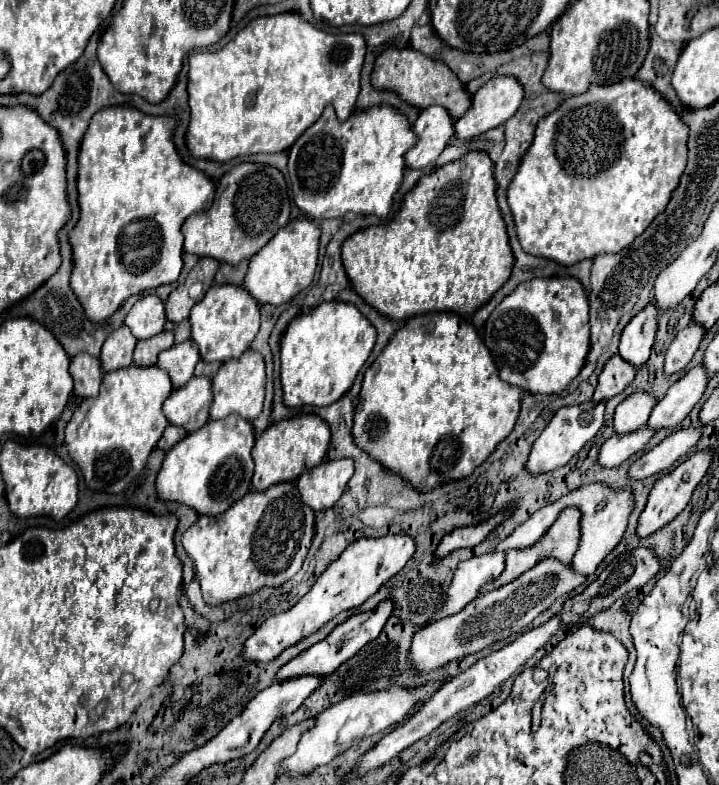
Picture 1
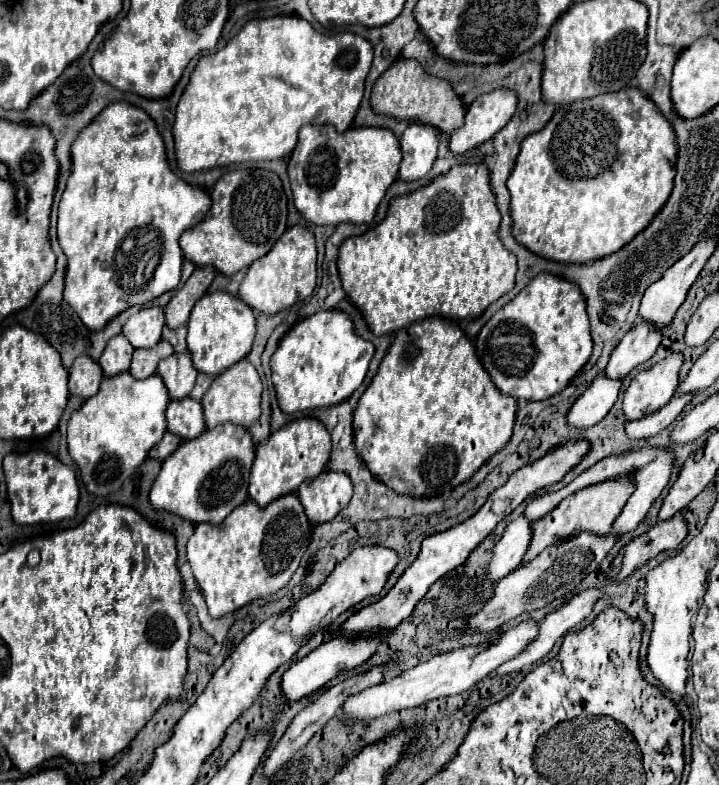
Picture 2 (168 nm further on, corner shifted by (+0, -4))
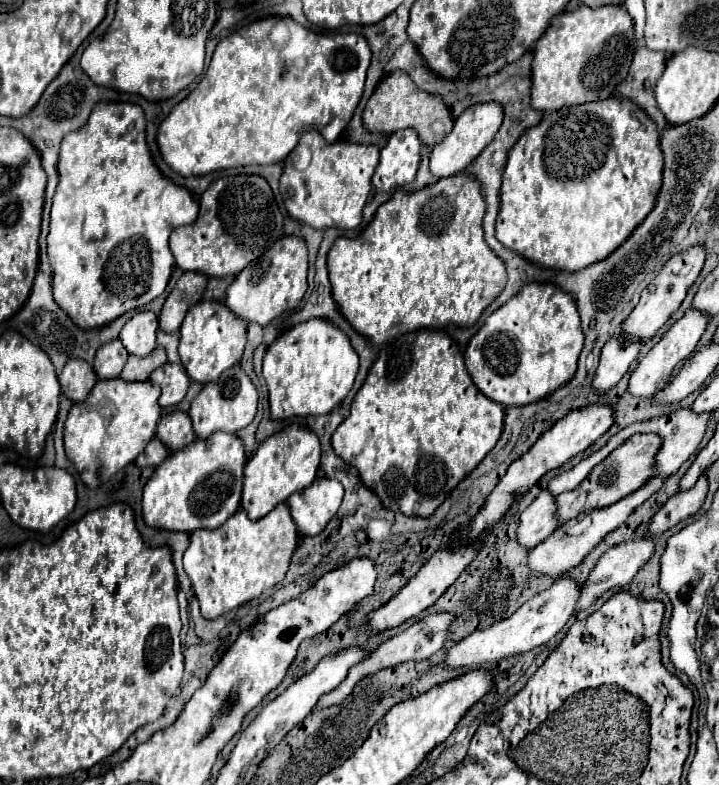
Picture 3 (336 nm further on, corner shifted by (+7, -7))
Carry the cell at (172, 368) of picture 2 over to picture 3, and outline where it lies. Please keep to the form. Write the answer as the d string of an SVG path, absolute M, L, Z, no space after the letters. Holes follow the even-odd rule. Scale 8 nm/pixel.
M165 363L163 367L151 373L149 381L161 387L161 397L159 397L161 407L177 405L185 397L189 387L189 377L181 363Z

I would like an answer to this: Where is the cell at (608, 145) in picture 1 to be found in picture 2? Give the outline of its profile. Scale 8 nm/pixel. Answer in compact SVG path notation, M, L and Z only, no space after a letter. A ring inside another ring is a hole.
M624 88L620 92L594 96L590 100L576 100L568 106L562 106L554 112L552 120L542 130L538 130L536 134L530 134L522 142L522 150L516 158L516 166L514 166L514 170L508 178L508 190L510 190L510 196L512 196L512 202L510 202L512 228L510 228L510 232L516 238L516 242L526 246L534 254L540 254L542 258L548 258L548 260L554 260L554 262L586 264L586 262L610 256L612 252L618 252L622 246L626 246L638 232L642 232L652 222L656 212L664 206L664 202L668 200L668 196L672 192L672 186L674 186L676 152L678 152L676 134L674 134L670 122L658 112L656 104L644 92L640 92L638 88Z

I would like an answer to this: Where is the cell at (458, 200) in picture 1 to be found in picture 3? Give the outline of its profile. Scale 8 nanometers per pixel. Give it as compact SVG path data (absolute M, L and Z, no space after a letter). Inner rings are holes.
M457 173L415 193L395 191L389 201L377 209L375 219L359 237L337 239L327 255L327 269L333 299L351 327L373 345L415 331L417 327L471 327L507 285L505 261L497 257L483 239L483 215L485 199L479 181L471 175Z

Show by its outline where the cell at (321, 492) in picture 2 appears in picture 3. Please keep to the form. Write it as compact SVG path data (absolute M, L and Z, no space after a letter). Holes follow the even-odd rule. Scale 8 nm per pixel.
M317 477L313 485L293 493L287 503L299 533L311 537L321 533L325 525L335 517L343 501L343 493L345 491L341 489L341 483L329 477Z

